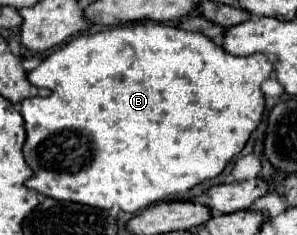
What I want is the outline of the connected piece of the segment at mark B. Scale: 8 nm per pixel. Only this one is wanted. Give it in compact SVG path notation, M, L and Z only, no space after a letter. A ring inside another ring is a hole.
M135 24L135 26L121 26L121 28L81 34L69 40L65 46L53 50L35 70L27 72L27 80L33 86L49 88L51 94L47 98L27 98L21 102L21 116L25 120L25 132L27 132L23 144L23 156L27 166L33 170L33 176L25 182L25 186L59 202L77 202L83 206L93 206L103 210L119 206L123 212L137 212L159 202L163 196L187 192L189 188L219 176L225 170L227 162L243 150L251 132L259 126L263 118L265 100L263 100L261 84L271 76L273 76L273 64L267 60L265 54L257 52L249 56L231 56L225 50L221 50L217 44L213 44L209 38L197 32L185 32L163 24Z

